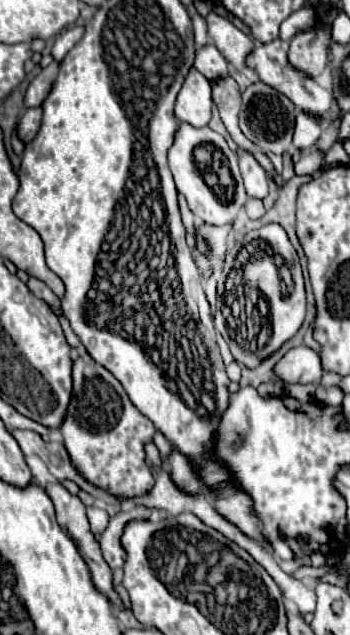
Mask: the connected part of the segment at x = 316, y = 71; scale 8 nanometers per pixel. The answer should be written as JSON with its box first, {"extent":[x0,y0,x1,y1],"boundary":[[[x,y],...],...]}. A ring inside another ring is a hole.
{"extent":[288,23,330,77],"boundary":[[[320,23],[310,31],[298,33],[290,41],[288,61],[294,69],[308,73],[308,77],[318,77],[328,61],[330,35],[320,29]]]}

